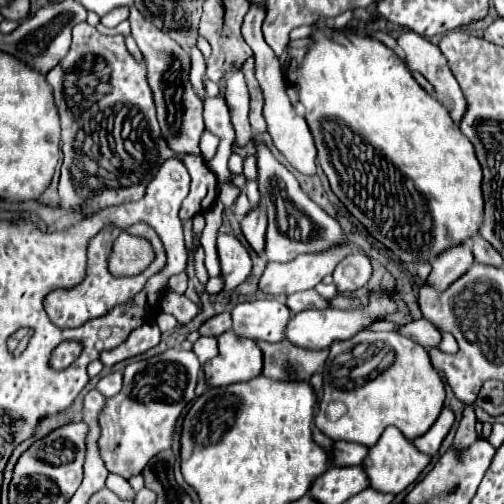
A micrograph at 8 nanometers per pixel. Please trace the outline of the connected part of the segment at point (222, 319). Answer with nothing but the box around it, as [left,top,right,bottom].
[199,311,233,337]

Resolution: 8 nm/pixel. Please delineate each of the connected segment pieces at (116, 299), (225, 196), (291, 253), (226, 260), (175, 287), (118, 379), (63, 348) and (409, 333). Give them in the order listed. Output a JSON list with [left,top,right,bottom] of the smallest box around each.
[[45,223,167,327],[219,183,239,209],[257,143,345,263],[217,233,253,291],[169,271,187,293],[97,371,123,397],[51,341,81,369],[399,319,441,347]]

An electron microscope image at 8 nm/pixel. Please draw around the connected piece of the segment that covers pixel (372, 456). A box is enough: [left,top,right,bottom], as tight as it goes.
[363,427,431,495]

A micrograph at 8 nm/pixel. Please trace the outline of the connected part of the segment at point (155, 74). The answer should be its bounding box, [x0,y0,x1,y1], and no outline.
[129,7,203,155]

